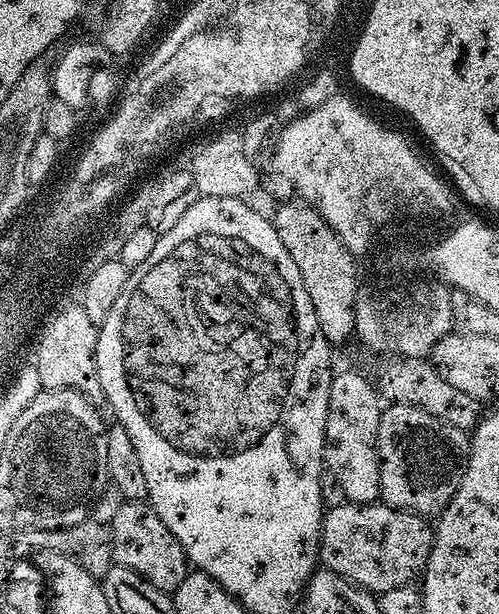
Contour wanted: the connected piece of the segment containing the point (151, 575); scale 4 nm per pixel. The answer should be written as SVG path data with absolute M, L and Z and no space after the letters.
M122 501L116 509L116 517L110 522L110 554L113 562L124 569L132 569L148 585L172 593L188 574L188 560L180 541L172 537L168 525L156 517L146 501Z

